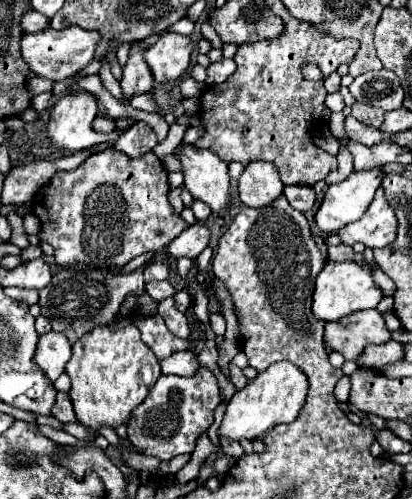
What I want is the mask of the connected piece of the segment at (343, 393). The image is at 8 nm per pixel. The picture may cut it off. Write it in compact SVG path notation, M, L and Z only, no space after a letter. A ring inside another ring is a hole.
M343 376L337 386L335 386L335 398L337 402L347 402L349 400L349 388L351 388L351 382L347 376Z

